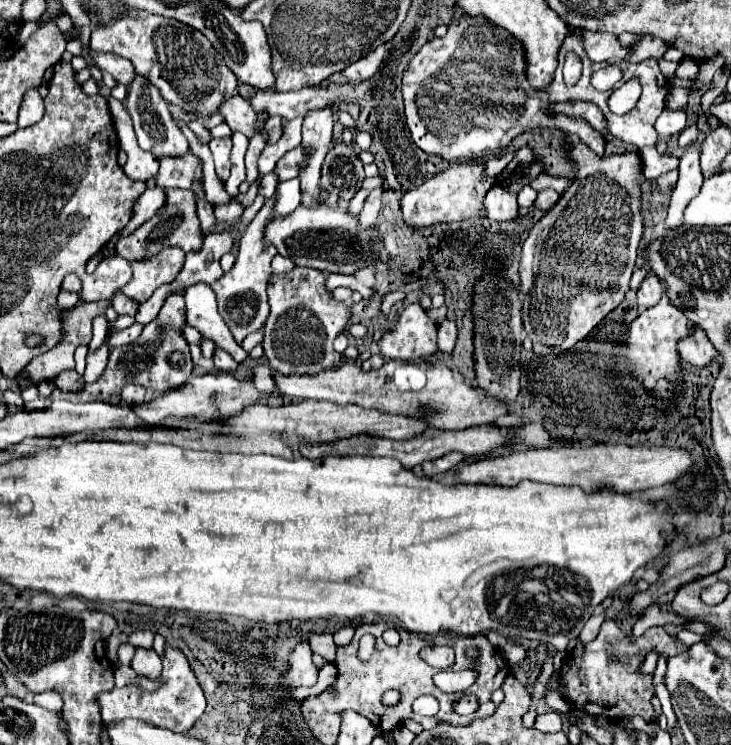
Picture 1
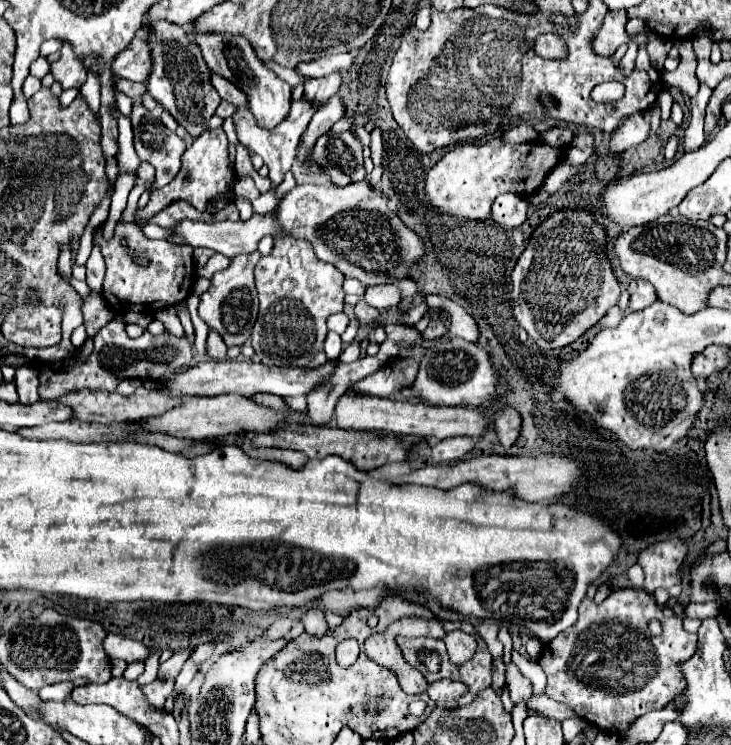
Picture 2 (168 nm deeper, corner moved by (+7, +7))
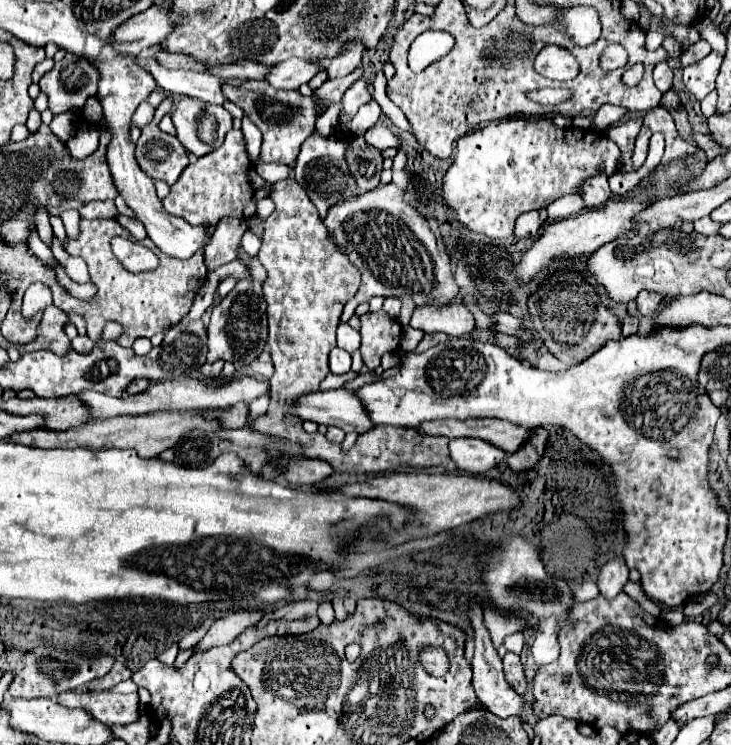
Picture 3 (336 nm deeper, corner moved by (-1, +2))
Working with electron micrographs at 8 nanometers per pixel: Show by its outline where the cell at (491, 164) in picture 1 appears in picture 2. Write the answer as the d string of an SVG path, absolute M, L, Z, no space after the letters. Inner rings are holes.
M520 121L514 123L518 125L511 126L503 133L503 138L512 144L521 144L526 142L536 142L539 134L534 130L533 126L527 122Z

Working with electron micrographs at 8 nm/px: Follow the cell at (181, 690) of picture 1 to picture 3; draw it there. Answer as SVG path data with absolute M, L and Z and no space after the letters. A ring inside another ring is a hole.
M68 691L58 697L64 707L82 707L92 713L94 719L108 725L130 725L140 717L138 693L120 695L108 691Z

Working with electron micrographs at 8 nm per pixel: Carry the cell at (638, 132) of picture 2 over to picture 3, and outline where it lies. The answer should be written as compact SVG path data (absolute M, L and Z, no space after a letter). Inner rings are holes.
M598 171L592 177L586 177L578 187L578 195L584 199L586 207L600 207L604 205L614 193L608 187L608 177L604 171Z

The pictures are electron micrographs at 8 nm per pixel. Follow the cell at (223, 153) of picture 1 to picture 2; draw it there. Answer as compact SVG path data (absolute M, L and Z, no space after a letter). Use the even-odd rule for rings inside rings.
M222 128L208 130L206 134L202 134L202 138L196 138L194 144L182 154L182 166L180 166L178 176L168 186L154 190L146 206L136 210L134 222L150 220L152 216L156 216L160 210L164 210L176 200L184 200L192 204L196 210L204 212L212 200L216 200L218 196L228 196L234 188L234 182L236 178L234 178L234 170L230 168L230 158L228 158L228 138Z

